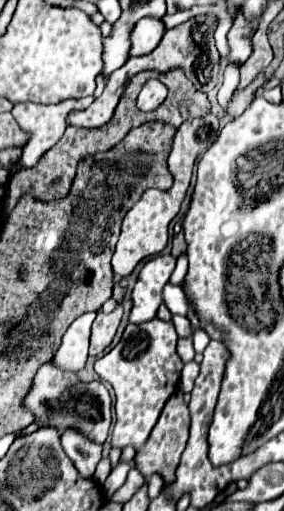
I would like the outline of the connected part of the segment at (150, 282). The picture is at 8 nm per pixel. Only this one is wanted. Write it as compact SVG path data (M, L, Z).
M158 254L142 266L136 286L132 290L132 310L130 310L132 324L156 318L158 308L162 304L162 290L174 266L176 258L172 254Z

